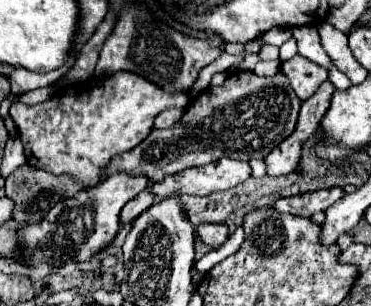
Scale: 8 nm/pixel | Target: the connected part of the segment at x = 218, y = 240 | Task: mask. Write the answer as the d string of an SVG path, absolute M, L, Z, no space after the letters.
M201 223L197 227L197 233L199 233L199 239L209 247L221 247L229 237L225 223Z

